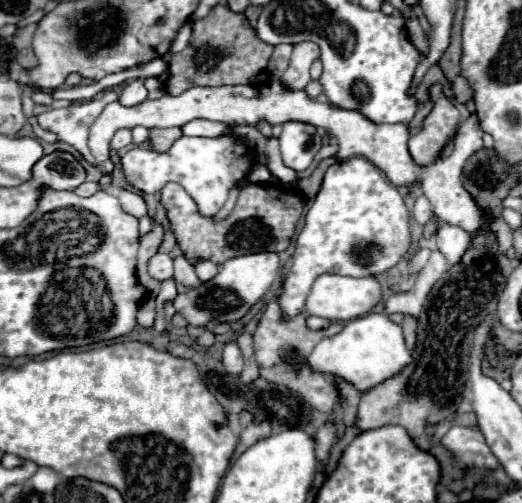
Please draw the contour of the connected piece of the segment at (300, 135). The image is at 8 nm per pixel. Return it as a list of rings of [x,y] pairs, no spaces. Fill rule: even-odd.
[[[286,121],[282,125],[280,141],[280,153],[286,167],[294,171],[304,171],[310,167],[314,155],[322,147],[322,137],[318,129],[310,123],[300,121]]]

